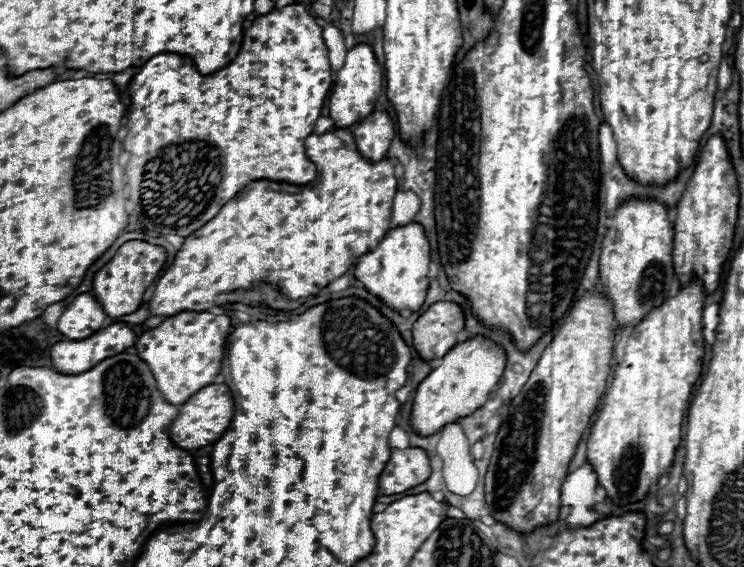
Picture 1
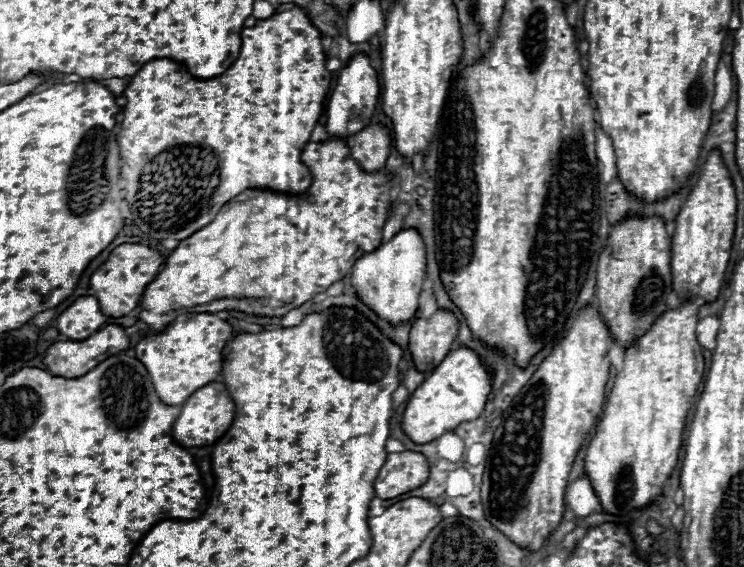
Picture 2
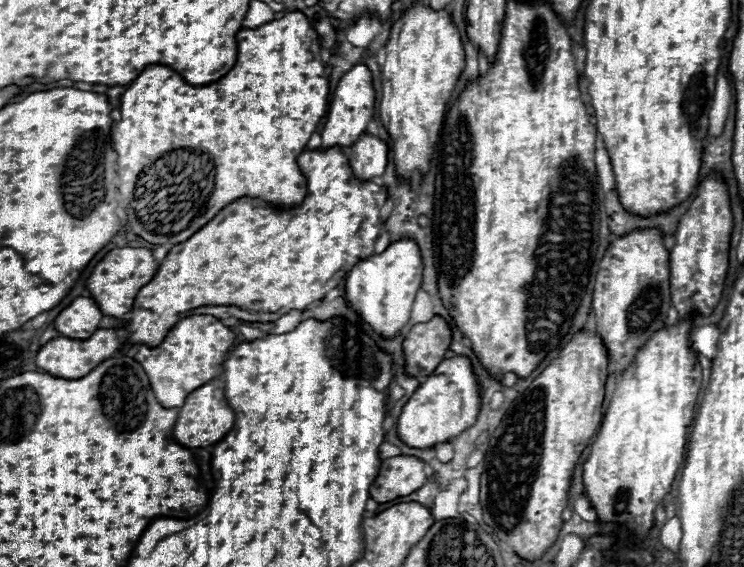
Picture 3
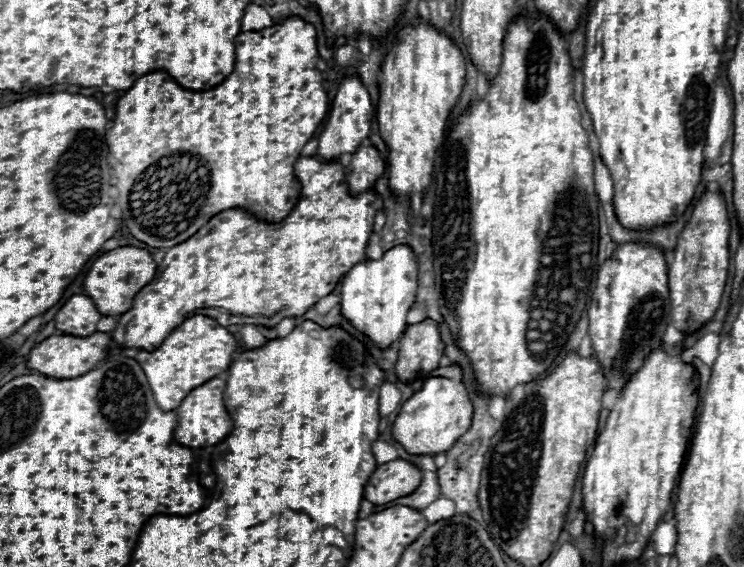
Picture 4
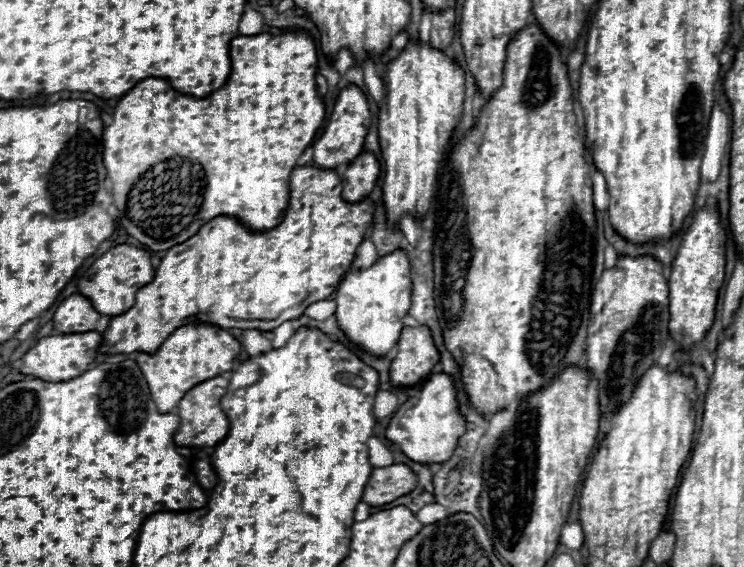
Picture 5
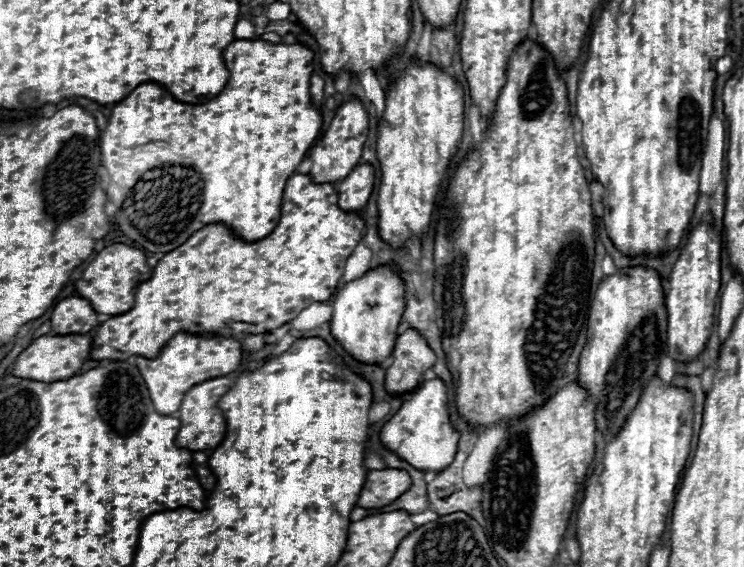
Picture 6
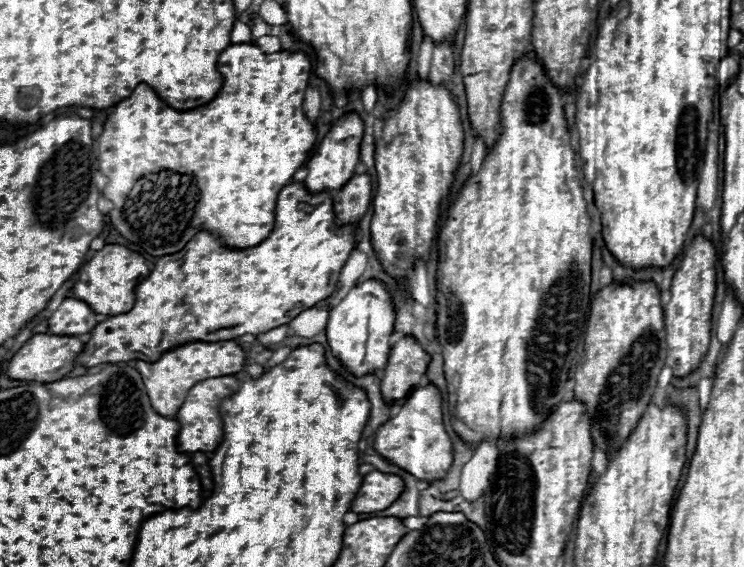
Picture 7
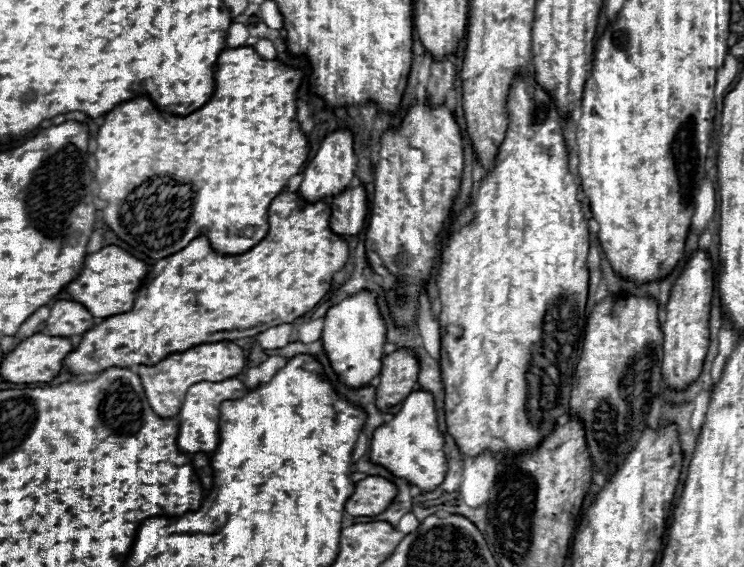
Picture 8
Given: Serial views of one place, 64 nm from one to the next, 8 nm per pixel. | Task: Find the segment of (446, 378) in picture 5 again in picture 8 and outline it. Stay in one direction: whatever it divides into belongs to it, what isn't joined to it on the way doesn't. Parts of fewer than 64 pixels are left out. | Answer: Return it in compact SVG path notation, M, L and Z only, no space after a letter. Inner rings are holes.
M424 390L412 392L404 402L394 420L378 426L370 442L372 462L388 468L394 476L406 478L410 484L418 486L422 492L442 484L446 476L446 454L444 454L444 434L438 428L438 416L434 406L434 396Z

